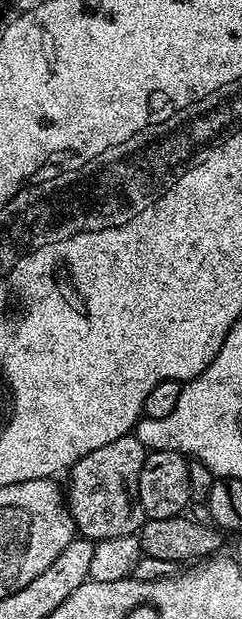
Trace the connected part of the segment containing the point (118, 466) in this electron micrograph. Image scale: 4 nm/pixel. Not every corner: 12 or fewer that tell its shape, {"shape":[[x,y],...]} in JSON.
{"shape":[[128,435],[71,466],[78,536],[138,534],[148,452]]}

